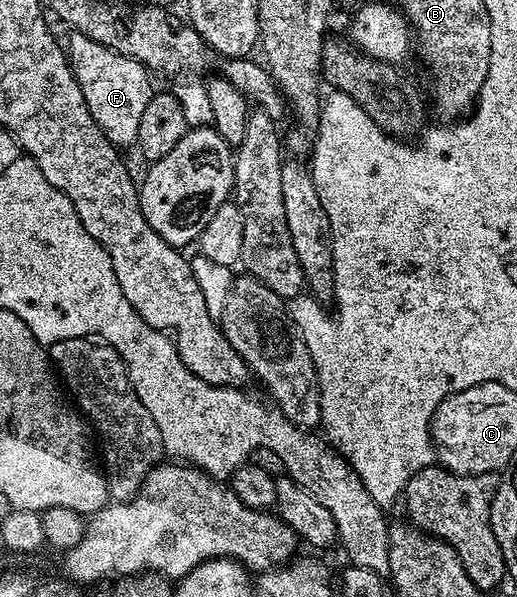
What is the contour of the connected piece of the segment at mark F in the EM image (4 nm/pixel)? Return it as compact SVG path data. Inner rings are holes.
M70 29L67 35L68 62L94 120L115 147L134 145L137 142L141 117L155 93L149 70L135 59L122 55L103 43L93 42L87 35L75 29Z

